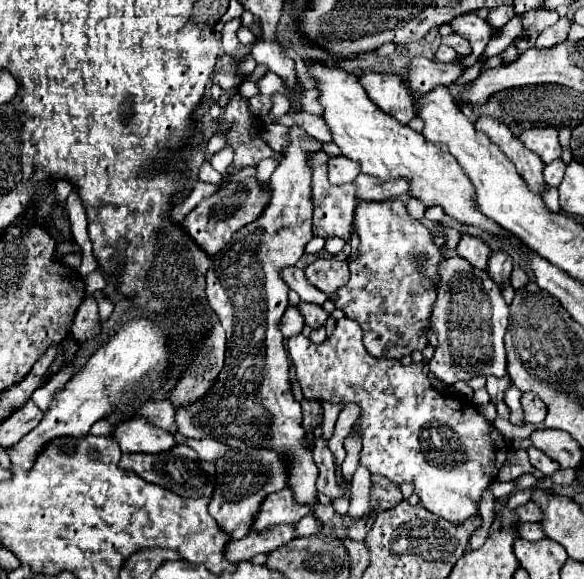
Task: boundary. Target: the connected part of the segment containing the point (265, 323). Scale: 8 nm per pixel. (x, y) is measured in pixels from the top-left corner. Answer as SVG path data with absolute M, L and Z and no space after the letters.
M290 126L290 130L288 130L288 140L290 140L290 144L282 150L282 160L280 160L280 164L276 166L276 170L274 170L274 174L272 174L272 178L270 178L272 198L270 198L270 204L268 204L268 208L264 210L262 218L258 218L258 220L254 220L252 224L248 224L248 226L244 226L242 230L238 230L238 232L230 238L230 242L228 242L228 244L212 258L212 264L210 264L210 268L208 268L208 272L206 272L206 298L208 298L208 304L210 304L210 308L216 312L216 316L218 316L222 328L226 330L226 360L224 360L224 366L222 366L222 370L220 370L220 374L218 374L218 378L216 378L216 384L206 392L204 398L200 398L198 402L186 404L186 406L178 406L176 424L178 424L178 432L184 434L186 438L198 438L198 440L202 440L202 438L212 438L212 440L222 442L222 444L232 446L232 448L246 448L246 446L250 446L250 440L262 440L264 446L270 446L270 448L278 450L280 454L288 456L290 460L294 460L294 462L292 462L292 470L290 470L290 478L288 478L288 486L294 490L294 498L296 498L300 504L310 504L310 506L314 506L314 504L316 504L316 478L318 478L318 470L316 470L316 466L314 466L314 462L312 462L312 450L306 448L304 442L302 442L302 438L304 438L304 434L306 434L304 428L300 426L300 422L302 422L302 412L300 412L300 404L298 404L298 402L294 400L294 396L292 396L292 388L290 388L290 380L288 380L288 356L286 356L286 350L284 350L284 336L282 336L278 324L280 324L280 318L282 318L284 310L288 308L288 288L284 286L284 280L280 278L280 270L286 268L286 266L296 264L296 262L300 260L300 256L304 254L306 244L308 244L308 242L312 240L312 236L314 236L314 234L312 234L312 170L310 170L310 166L308 166L308 158L310 158L310 154L322 150L322 144L320 144L318 140L310 138L300 126Z

